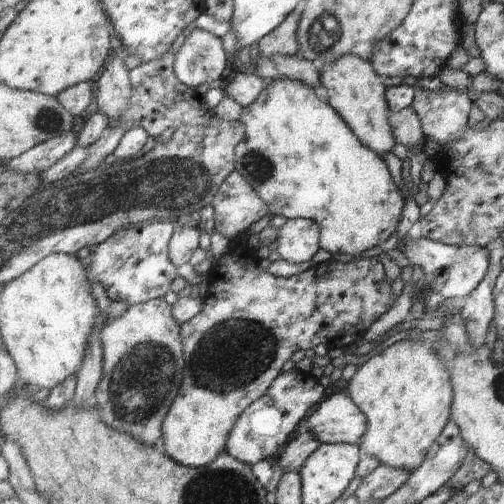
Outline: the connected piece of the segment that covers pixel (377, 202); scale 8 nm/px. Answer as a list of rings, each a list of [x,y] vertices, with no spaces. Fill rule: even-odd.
[[[272,78],[270,84],[264,88],[257,100],[250,106],[243,108],[240,114],[240,121],[246,125],[246,136],[244,141],[236,149],[236,172],[243,175],[256,189],[257,194],[263,198],[263,202],[269,206],[269,214],[281,216],[287,220],[305,218],[317,222],[320,227],[320,248],[328,251],[330,254],[347,254],[348,256],[359,256],[366,250],[383,244],[391,238],[391,234],[397,232],[399,220],[403,216],[406,196],[397,187],[389,166],[385,164],[381,155],[377,155],[371,147],[365,146],[363,142],[353,133],[351,127],[344,122],[344,119],[328,104],[323,93],[316,91],[307,83],[298,82],[296,79]]]

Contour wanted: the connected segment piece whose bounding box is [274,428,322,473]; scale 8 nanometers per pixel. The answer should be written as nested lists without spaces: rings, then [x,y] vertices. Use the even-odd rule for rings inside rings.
[[[304,428],[296,435],[292,441],[290,441],[283,451],[278,455],[278,459],[274,462],[278,463],[279,468],[284,473],[293,471],[299,471],[305,460],[321,446],[319,440],[315,440],[313,432],[311,430],[305,430]]]

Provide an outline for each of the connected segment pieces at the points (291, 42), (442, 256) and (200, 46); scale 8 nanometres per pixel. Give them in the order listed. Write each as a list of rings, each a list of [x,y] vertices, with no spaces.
[[[293,12],[272,34],[259,42],[259,54],[269,57],[273,54],[294,56],[300,50],[297,32],[302,14]]]
[[[420,237],[415,240],[404,238],[397,248],[404,253],[411,266],[422,268],[425,284],[435,293],[440,293],[445,299],[471,295],[482,284],[490,268],[489,250],[485,247],[447,245],[443,242],[433,242],[433,240]]]
[[[195,28],[176,54],[174,72],[182,84],[192,88],[216,84],[229,66],[229,57],[221,38]]]

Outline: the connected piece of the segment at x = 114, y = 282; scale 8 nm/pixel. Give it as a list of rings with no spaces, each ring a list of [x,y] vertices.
[[[153,220],[119,229],[107,241],[98,244],[93,255],[89,256],[90,270],[85,266],[88,276],[102,284],[111,301],[124,300],[131,306],[162,298],[171,291],[173,280],[179,277],[170,258],[175,227],[176,224],[170,221]]]

